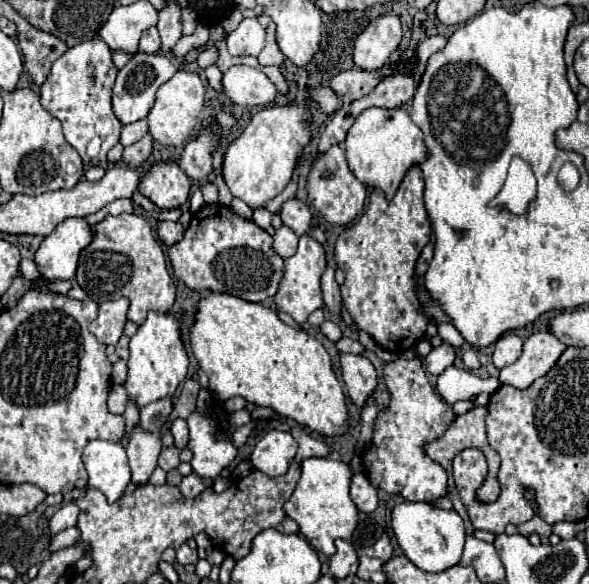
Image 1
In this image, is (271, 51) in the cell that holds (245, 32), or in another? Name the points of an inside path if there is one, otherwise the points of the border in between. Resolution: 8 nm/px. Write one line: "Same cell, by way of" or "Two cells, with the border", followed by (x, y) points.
Two cells, with the border (257, 17), (259, 19), (259, 22), (264, 23), (266, 30), (265, 47), (264, 49), (262, 49), (260, 55), (258, 55), (257, 57)

